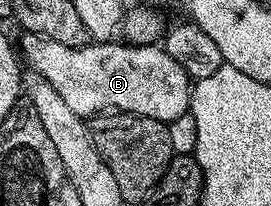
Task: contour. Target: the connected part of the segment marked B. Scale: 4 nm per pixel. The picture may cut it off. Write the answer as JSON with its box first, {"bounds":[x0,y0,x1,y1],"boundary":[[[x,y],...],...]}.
{"bounds":[19,33,191,125],"boundary":[[[28,33],[20,36],[21,47],[19,43],[19,51],[23,56],[24,62],[30,63],[32,70],[40,74],[47,82],[51,83],[52,88],[63,97],[64,103],[82,117],[92,117],[102,113],[116,113],[126,111],[132,115],[142,115],[143,117],[151,117],[155,121],[168,125],[171,121],[175,121],[175,117],[183,117],[189,114],[189,97],[191,94],[191,80],[189,75],[183,69],[183,65],[179,65],[179,61],[175,61],[175,57],[171,57],[161,45],[126,45],[124,42],[118,41],[90,41],[83,47],[72,47],[71,45],[59,45],[59,41],[51,41],[51,37],[43,37],[42,35],[31,35]]]}

